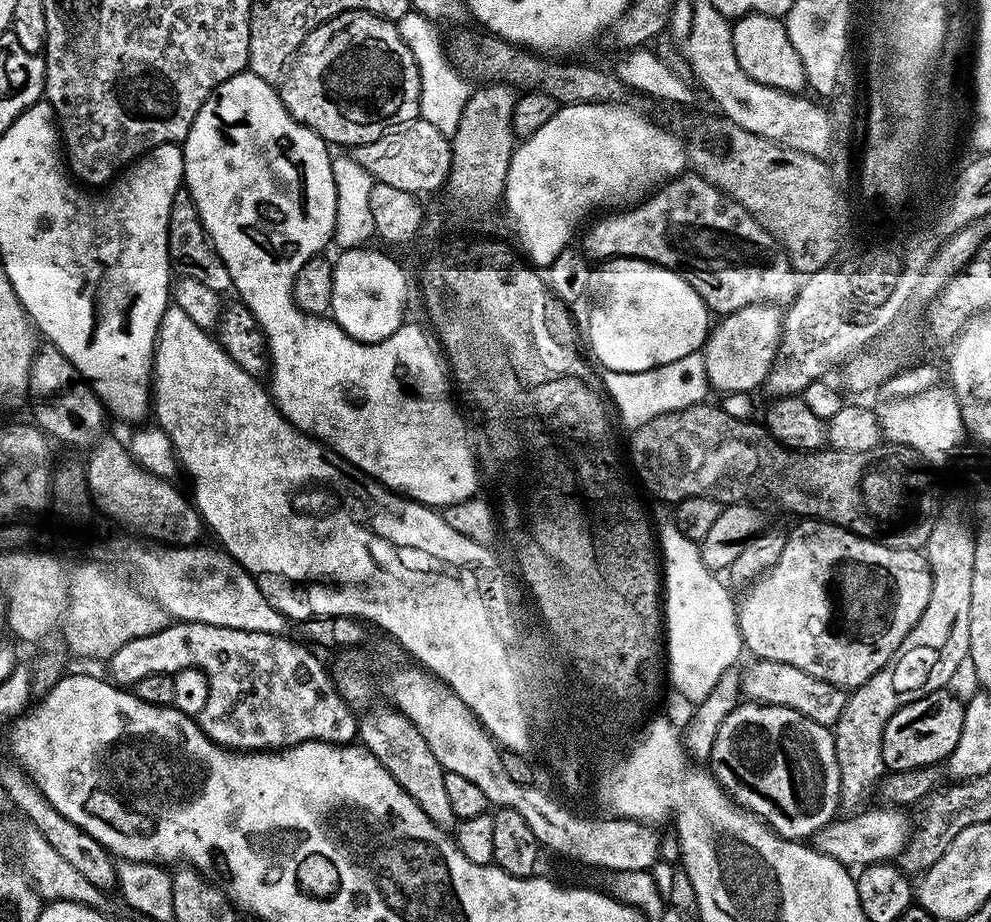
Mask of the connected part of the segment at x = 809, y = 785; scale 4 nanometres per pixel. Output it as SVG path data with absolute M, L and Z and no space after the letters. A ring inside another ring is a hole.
M740 702L718 726L710 757L710 771L741 808L747 808L759 816L785 840L804 842L831 823L840 808L838 756L832 734L833 729L829 725L814 722L814 718L806 718L806 714L798 714L798 710L790 706Z

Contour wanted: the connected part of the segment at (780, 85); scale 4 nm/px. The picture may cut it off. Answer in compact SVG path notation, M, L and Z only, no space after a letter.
M757 12L741 16L732 24L732 41L738 66L742 66L742 70L754 78L754 82L762 82L762 86L783 92L800 94L805 91L808 83L806 70L802 66L802 58L798 58L798 50L794 50L794 42L790 42L783 19Z

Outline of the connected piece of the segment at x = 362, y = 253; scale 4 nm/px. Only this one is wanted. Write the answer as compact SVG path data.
M372 246L350 248L339 253L332 265L332 306L331 319L336 321L338 327L346 330L350 338L361 340L364 344L377 344L390 334L394 334L400 325L405 323L404 303L408 300L408 280L400 269L396 260L391 260L384 252L375 252Z

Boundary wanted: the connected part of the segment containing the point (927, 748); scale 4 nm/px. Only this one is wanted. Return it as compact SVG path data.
M941 690L932 692L929 696L918 698L906 706L902 706L886 722L882 734L882 758L885 769L894 772L905 772L911 768L927 768L947 761L948 756L958 746L958 734L962 734L962 718L964 717L964 704L956 696L951 696L951 691Z

